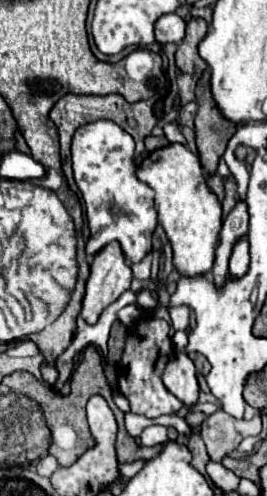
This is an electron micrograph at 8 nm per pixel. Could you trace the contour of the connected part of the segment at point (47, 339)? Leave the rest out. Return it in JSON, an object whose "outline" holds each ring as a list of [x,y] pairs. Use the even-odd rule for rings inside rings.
{"outline":[[[79,255],[79,257],[81,257],[79,259],[81,271],[77,275],[77,285],[75,285],[75,289],[71,293],[71,299],[69,299],[65,311],[49,327],[45,327],[43,331],[29,335],[29,339],[39,345],[41,353],[47,359],[47,365],[41,367],[43,379],[47,383],[53,383],[57,379],[57,371],[53,367],[53,361],[69,347],[69,343],[73,339],[73,333],[75,333],[75,319],[77,319],[79,311],[81,311],[81,299],[83,299],[83,293],[85,293],[85,281],[89,277],[89,271],[85,269],[85,263],[83,263],[85,255]]]}

